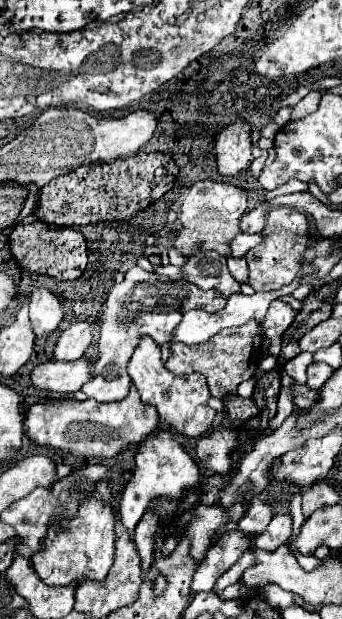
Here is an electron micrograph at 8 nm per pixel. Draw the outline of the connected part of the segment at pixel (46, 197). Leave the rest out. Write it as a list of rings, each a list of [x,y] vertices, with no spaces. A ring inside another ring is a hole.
[[[138,154],[112,164],[80,166],[78,170],[62,174],[40,188],[40,200],[32,212],[32,218],[56,226],[84,226],[100,220],[130,220],[138,210],[162,198],[170,190],[170,182],[174,182],[176,174],[178,168],[174,160],[164,154]]]

